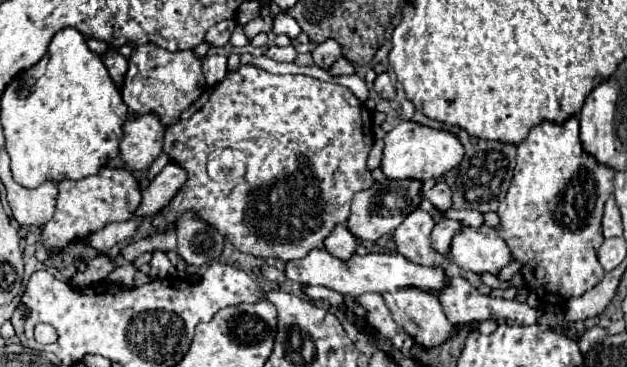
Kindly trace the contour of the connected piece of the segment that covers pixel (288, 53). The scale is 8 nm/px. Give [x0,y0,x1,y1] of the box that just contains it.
[266,45,298,63]

